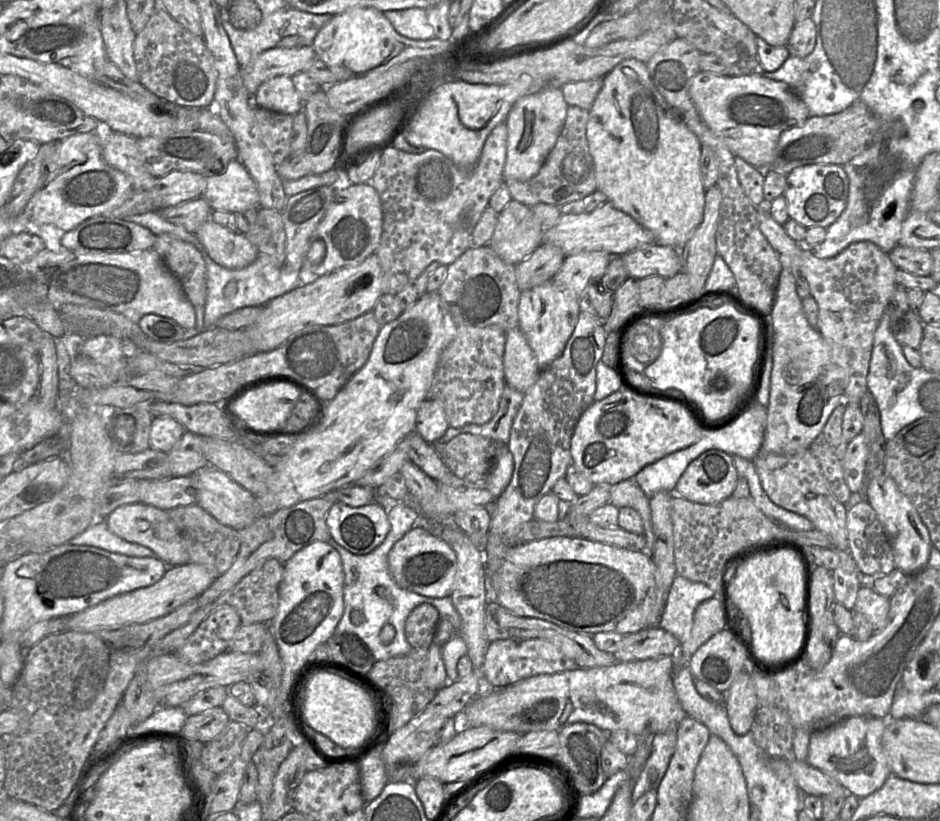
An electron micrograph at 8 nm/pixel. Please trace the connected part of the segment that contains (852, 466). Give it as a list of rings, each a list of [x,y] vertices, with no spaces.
[[[860,432],[847,446],[843,459],[844,478],[847,486],[854,492],[863,492],[866,485],[865,467],[868,458],[868,446],[864,434]]]

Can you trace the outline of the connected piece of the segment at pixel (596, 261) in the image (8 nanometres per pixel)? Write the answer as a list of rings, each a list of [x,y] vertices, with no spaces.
[[[604,251],[568,255],[552,281],[580,297],[591,282],[601,280],[612,257]]]

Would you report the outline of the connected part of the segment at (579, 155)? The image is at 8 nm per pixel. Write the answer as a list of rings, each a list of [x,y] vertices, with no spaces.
[[[568,106],[566,119],[557,142],[539,172],[527,181],[504,179],[513,200],[529,207],[545,203],[559,208],[597,190],[595,166],[586,136],[588,119],[589,110]]]

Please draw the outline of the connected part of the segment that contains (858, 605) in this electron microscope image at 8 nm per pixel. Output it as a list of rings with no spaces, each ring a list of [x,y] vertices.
[[[863,584],[858,590],[853,610],[859,611],[870,621],[874,632],[881,631],[888,621],[890,598],[876,592],[869,584]]]

